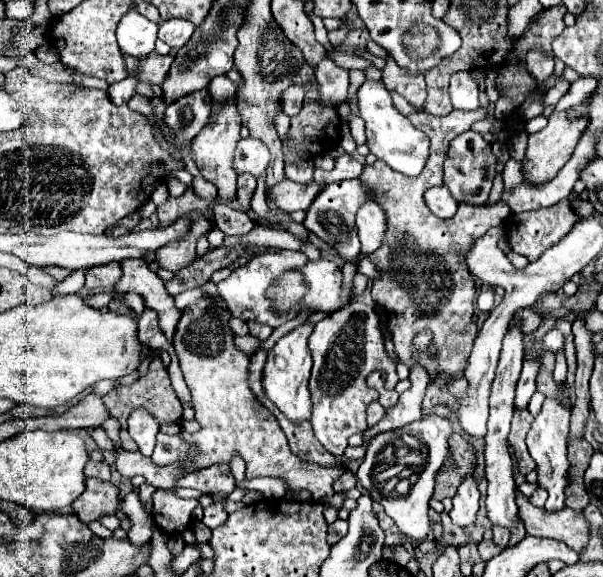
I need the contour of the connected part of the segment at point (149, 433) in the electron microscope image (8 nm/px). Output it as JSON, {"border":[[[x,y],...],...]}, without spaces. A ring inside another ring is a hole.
{"border":[[[134,408],[128,418],[128,432],[144,456],[152,456],[158,434],[158,420],[146,408]]]}

